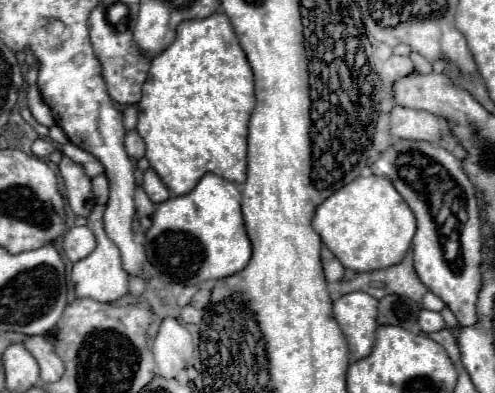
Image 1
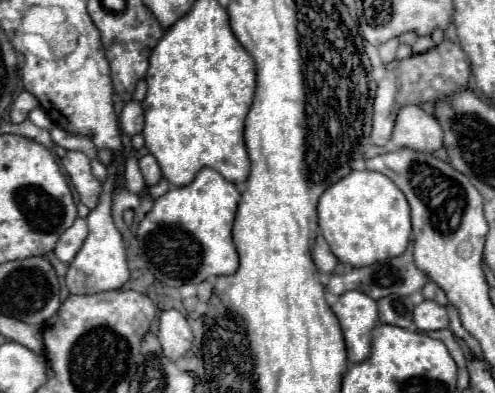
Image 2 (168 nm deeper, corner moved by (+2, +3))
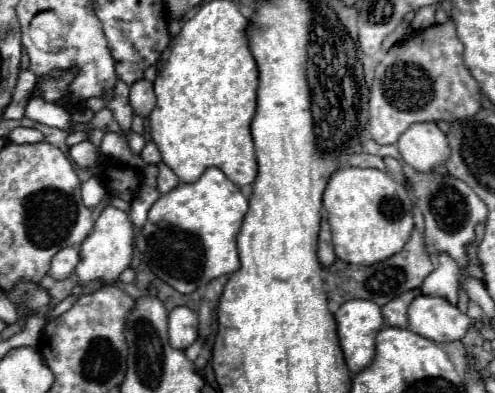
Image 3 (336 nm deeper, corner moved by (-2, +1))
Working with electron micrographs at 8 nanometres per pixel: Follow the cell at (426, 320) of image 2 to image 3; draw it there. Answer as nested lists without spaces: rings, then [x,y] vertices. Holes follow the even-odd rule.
[[[420,295],[408,307],[408,327],[436,343],[458,341],[466,335],[472,321],[446,299]]]

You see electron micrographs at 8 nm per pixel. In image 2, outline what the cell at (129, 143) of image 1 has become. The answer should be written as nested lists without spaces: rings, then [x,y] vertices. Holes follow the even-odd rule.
[[[128,101],[122,115],[120,115],[120,127],[122,133],[128,135],[130,139],[138,133],[142,133],[144,127],[144,115],[142,115],[142,105],[138,101]]]

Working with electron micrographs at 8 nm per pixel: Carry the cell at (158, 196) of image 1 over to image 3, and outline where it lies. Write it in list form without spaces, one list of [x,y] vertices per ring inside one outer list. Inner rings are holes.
[[[148,141],[148,143],[144,145],[140,157],[142,157],[146,163],[150,163],[150,165],[158,165],[158,163],[160,163],[160,151],[158,151],[158,147],[156,147],[152,141]]]

